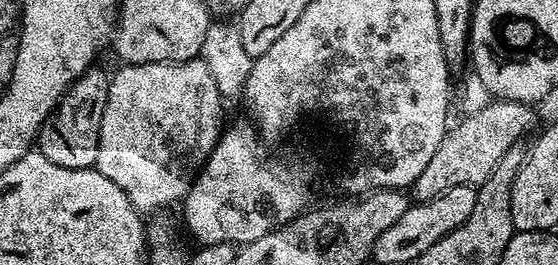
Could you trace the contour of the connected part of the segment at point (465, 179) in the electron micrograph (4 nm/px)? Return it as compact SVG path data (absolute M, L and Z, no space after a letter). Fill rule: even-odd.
M491 99L484 110L463 115L458 125L451 127L440 142L436 154L432 154L428 166L424 166L420 178L412 186L415 201L440 198L452 186L472 186L477 188L496 170L496 162L504 158L504 153L513 144L523 139L522 135L534 124L535 109L529 104L511 100Z

